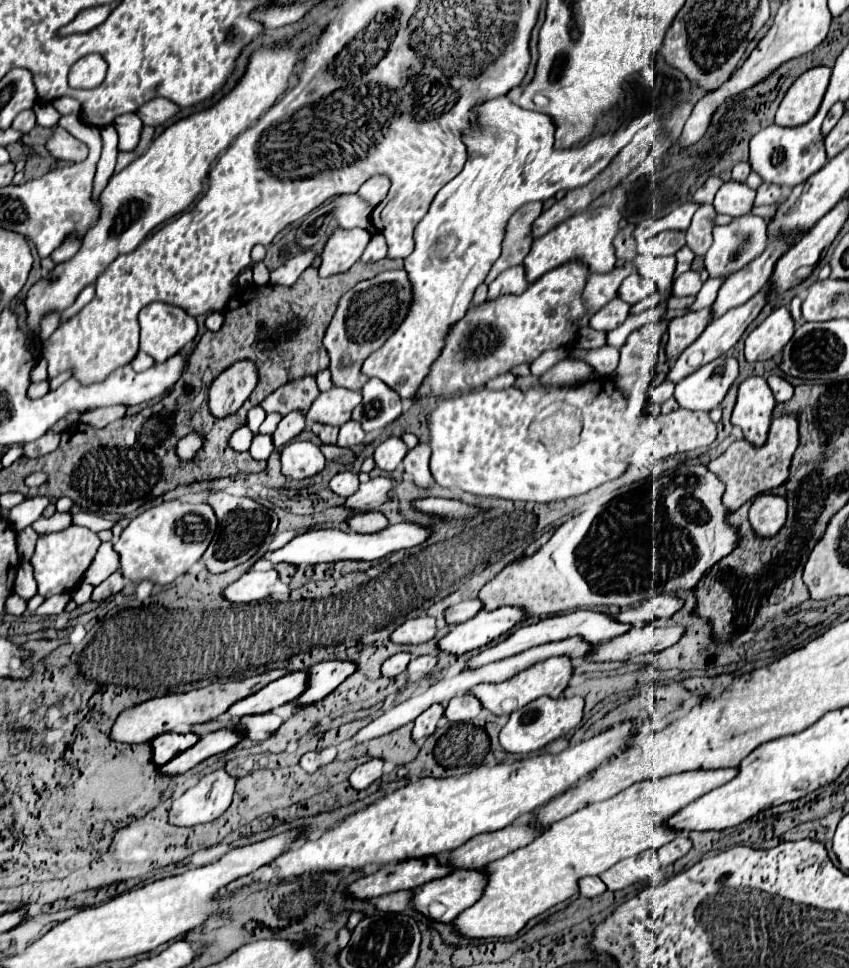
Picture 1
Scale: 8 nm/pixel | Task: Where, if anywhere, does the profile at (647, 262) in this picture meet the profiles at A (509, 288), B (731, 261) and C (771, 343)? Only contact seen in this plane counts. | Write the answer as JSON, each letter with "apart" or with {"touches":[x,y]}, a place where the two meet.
{"A":"apart","B":"apart","C":"apart"}

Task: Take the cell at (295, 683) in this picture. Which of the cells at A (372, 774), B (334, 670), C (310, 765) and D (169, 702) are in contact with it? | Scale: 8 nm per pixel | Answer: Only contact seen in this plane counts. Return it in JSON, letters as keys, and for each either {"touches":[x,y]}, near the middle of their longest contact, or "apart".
{"A":"apart","B":{"touches":[306,687]},"C":"apart","D":{"touches":[256,691]}}

